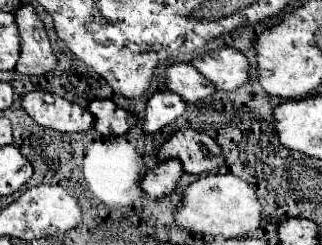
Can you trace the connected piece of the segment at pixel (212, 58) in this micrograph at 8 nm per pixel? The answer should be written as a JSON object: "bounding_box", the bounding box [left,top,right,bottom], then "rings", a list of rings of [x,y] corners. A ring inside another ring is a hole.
{"bounding_box":[192,47,250,91],"rings":[[[222,47],[220,51],[210,51],[204,57],[196,57],[192,59],[192,65],[224,91],[242,87],[248,81],[250,71],[248,57],[232,47]]]}

